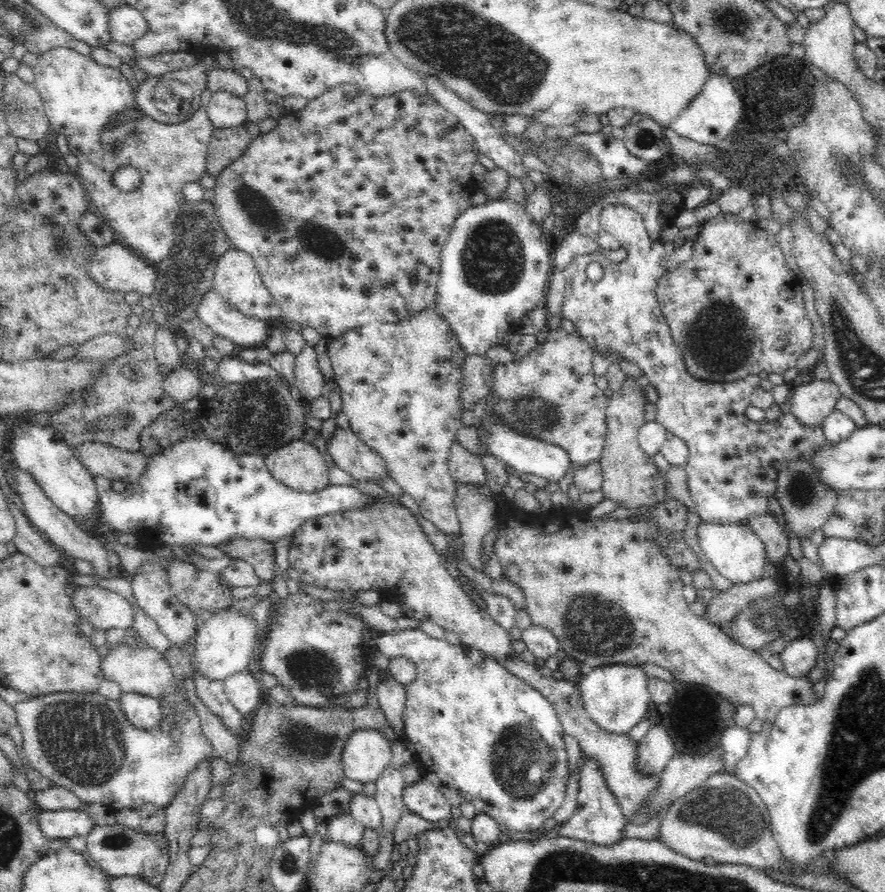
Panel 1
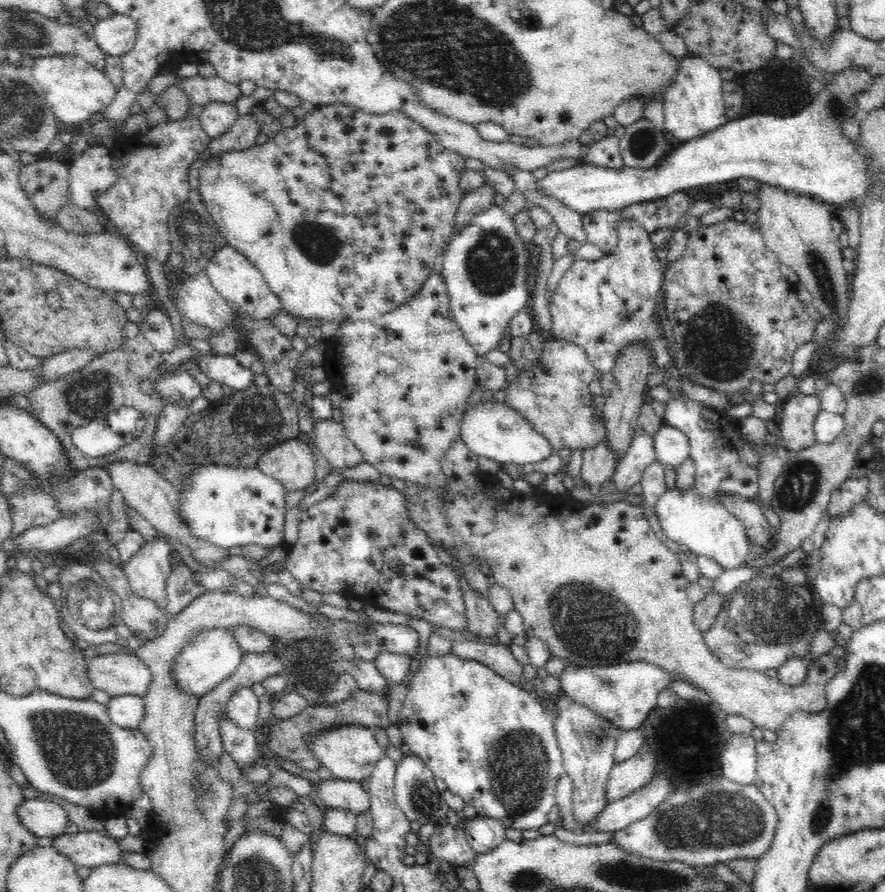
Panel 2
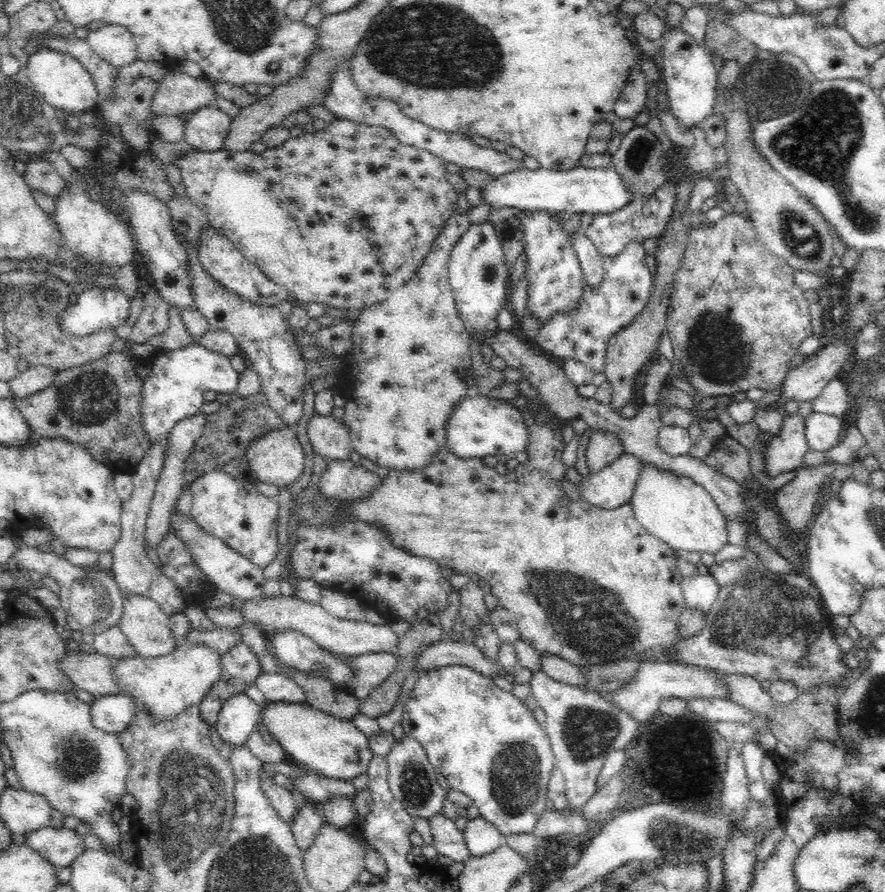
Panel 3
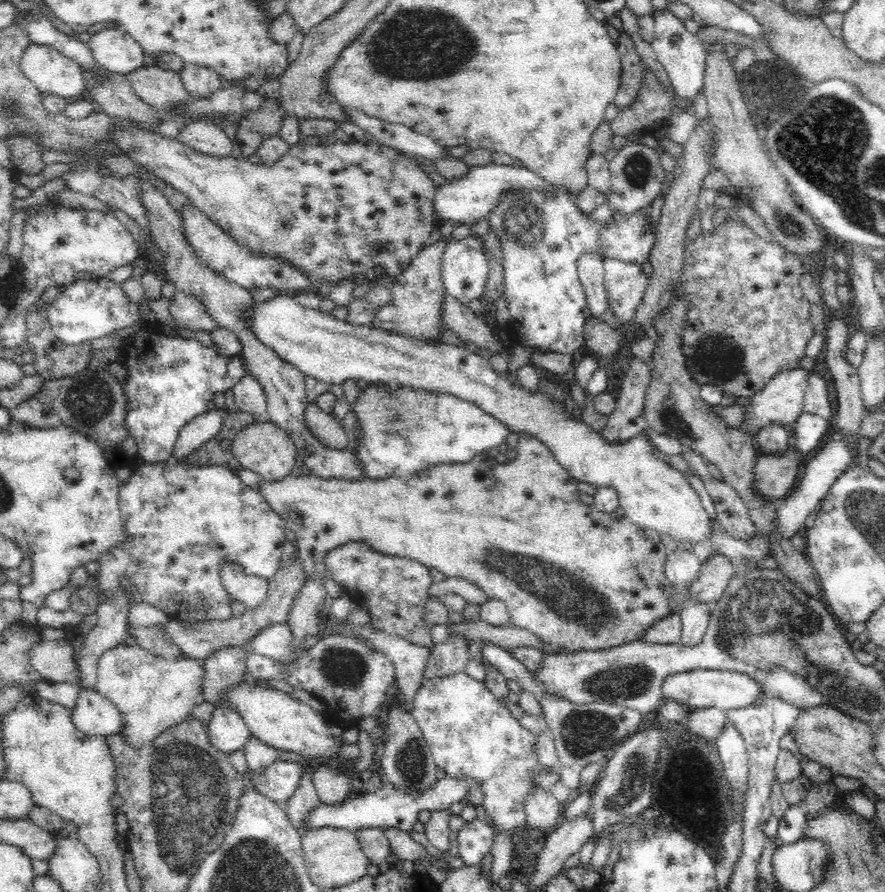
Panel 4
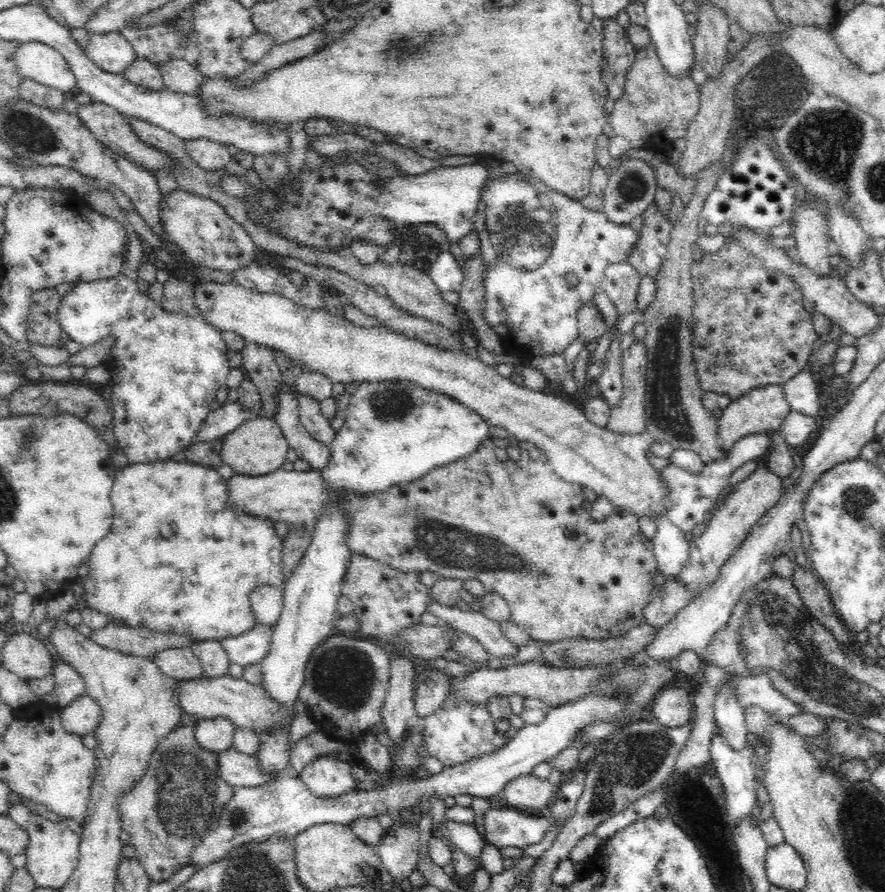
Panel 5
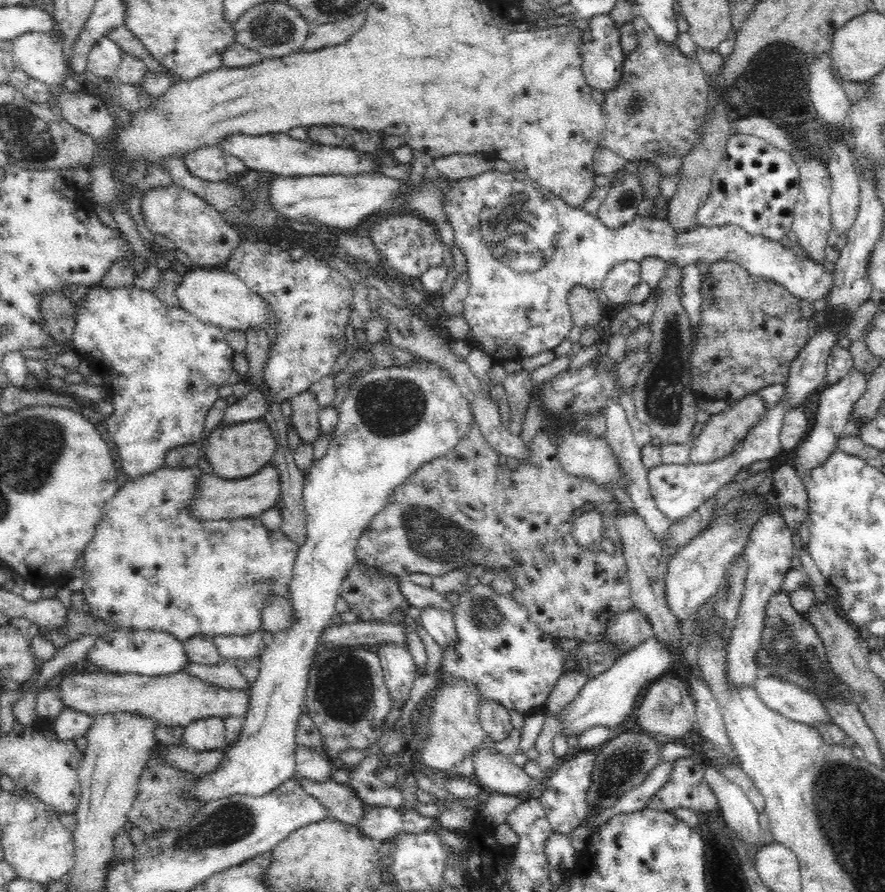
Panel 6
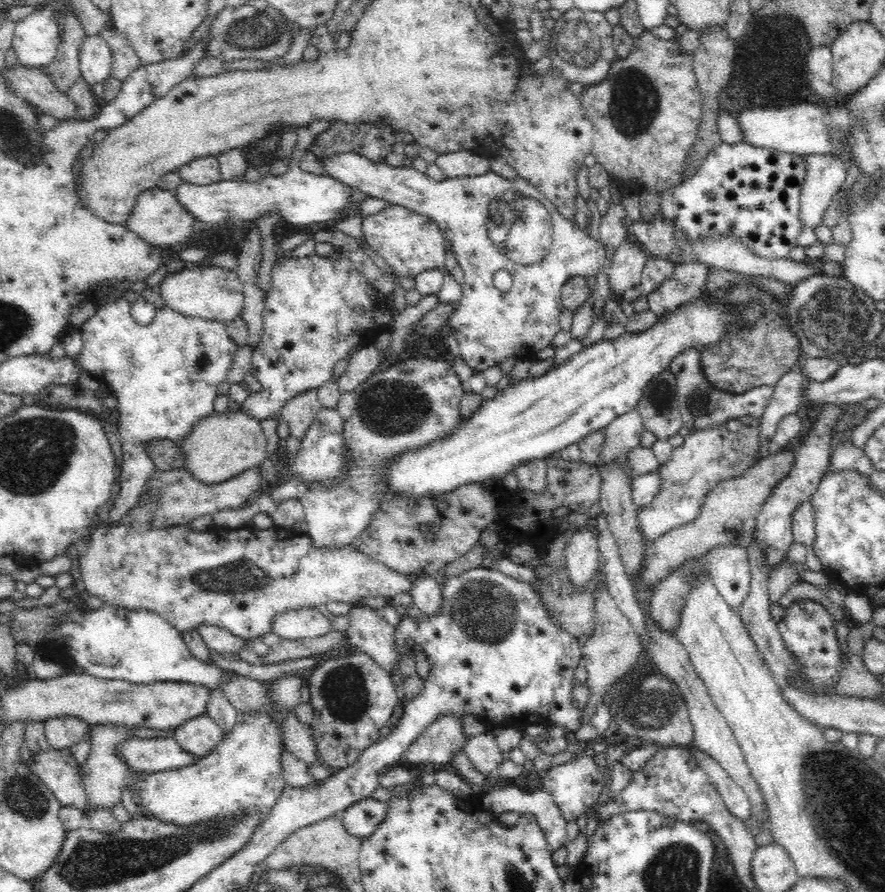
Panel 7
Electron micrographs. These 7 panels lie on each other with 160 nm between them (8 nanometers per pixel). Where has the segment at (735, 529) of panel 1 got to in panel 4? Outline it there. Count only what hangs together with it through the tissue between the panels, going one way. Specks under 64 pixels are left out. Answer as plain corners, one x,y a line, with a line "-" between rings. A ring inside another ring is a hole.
280,294
258,304
258,308
248,318
248,325
266,345
277,352
278,356
293,364
305,376
324,381
330,386
342,385
346,380
366,380
369,384
374,384
378,380
396,380
398,384
416,385
418,388
432,389
434,392
473,402
504,422
510,429
510,433
512,431
518,434
528,432
540,437
552,449
558,463
564,465
569,475
577,481
594,484
597,488
600,486
615,488
618,493
619,506
634,524
655,531
658,535
668,534
676,542
684,540
691,544
704,540
710,534
712,520
702,507
698,493
690,487
690,483
686,481
682,472
654,454
653,444
650,443
646,431
628,440
610,443
583,420
575,420
570,412
566,412
561,402
553,400
540,391
529,391
519,386
517,382
510,382
506,379
506,374
492,369
492,360
486,360
464,347
442,342
438,344
419,342
419,340
375,330
370,325
350,325
346,320
336,319
330,312
301,306
294,294

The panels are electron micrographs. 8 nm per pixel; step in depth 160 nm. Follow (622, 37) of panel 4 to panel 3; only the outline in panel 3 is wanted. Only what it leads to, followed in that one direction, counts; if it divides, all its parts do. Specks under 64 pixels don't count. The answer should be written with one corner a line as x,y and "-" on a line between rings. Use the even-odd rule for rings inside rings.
640,71
631,72
624,91
614,107
618,120
634,120
643,108
646,108
649,83

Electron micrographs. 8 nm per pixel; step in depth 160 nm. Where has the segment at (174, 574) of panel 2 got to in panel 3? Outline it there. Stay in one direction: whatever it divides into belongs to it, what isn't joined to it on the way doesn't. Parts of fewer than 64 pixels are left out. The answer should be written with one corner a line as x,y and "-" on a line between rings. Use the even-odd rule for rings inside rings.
169,434
166,438
162,438
160,442
149,444
148,450
144,458
132,468
131,480
133,482
133,491
127,501
123,502
121,512
121,537
111,550
113,556
112,567
109,571
120,589
122,599
138,595
140,597
156,601
158,607
168,615
182,613
186,605
186,598
180,592
171,578
166,578
160,572
160,568
156,567
152,560
146,556
146,544
144,534
146,530
146,522
148,520
149,508
151,500
155,493
155,486
160,476
165,454
167,451

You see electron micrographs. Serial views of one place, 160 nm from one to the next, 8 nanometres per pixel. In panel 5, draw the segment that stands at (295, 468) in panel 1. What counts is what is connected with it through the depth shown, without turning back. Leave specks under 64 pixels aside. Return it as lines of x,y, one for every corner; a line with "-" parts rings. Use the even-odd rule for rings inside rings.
251,417
238,428
222,437
220,456
223,465
228,464
234,474
246,476
264,476
276,469
288,466
286,453
289,446
283,430
273,417

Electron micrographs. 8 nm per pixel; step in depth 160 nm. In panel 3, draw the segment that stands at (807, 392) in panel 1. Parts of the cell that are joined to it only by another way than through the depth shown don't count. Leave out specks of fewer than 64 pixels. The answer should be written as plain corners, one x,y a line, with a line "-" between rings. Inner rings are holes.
797,413
788,414
782,420
778,434
767,441
763,470
776,478
784,472
794,471
803,464
803,456
810,450
806,440
805,419

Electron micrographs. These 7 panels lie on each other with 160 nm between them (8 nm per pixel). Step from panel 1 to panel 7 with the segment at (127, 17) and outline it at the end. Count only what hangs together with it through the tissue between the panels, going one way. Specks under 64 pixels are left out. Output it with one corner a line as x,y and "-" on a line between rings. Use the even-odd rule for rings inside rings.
86,35
79,48
81,76
92,87
110,78
113,56
109,44
98,35

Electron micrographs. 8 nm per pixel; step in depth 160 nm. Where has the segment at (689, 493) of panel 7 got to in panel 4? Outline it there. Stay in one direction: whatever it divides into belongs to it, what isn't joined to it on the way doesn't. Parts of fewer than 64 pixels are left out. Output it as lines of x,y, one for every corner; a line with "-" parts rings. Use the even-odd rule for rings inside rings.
800,367
794,370
779,372
766,386
756,394
753,394
748,404
747,415
744,413
744,422
739,426
739,430
748,434
758,434
766,424
788,424
792,425
797,416
803,412
808,390
809,381
808,371

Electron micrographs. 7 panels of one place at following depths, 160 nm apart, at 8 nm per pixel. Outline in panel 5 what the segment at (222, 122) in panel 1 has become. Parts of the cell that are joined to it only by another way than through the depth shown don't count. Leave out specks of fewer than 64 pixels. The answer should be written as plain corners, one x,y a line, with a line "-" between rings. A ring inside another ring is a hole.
208,139
185,140
186,151
191,160
206,171
225,169
226,164
233,160
228,147

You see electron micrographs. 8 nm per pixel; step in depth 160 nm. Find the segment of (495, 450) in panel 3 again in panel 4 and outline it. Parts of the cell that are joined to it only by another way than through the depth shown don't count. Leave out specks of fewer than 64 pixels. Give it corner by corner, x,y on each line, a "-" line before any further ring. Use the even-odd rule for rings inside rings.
368,385
356,400
354,412
362,433
357,434
356,448
346,448
346,450
353,450
357,459
364,465
368,478
391,475
406,477
434,464
465,463
472,460
474,456
499,446
510,434
510,429
504,422
473,402
445,394
430,396
422,391
412,391
408,388
402,390
400,395
398,401
392,401
383,394
383,388

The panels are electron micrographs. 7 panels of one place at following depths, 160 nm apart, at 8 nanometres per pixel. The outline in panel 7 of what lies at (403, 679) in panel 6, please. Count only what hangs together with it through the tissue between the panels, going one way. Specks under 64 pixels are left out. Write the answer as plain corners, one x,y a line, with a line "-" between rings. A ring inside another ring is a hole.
353,606
349,616
350,626
346,630
349,645
357,646
359,651
365,652
392,676
394,669
400,668
401,659
397,654
396,641
394,641
395,628
385,622
381,610
373,610
370,606

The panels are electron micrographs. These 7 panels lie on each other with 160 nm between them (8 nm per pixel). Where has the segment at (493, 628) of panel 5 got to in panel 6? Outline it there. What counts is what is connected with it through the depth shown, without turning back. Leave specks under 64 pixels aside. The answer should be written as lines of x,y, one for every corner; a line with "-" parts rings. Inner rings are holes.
408,574
398,577
399,589
410,605
419,608
442,608
454,614
454,604
446,600
445,596
436,592
432,587
426,588
410,581

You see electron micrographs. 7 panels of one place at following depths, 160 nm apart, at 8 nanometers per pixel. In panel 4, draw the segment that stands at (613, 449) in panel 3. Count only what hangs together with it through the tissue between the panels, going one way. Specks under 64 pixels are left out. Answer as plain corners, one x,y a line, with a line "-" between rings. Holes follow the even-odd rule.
677,282
669,306
665,308
662,316
656,318
654,330
658,336
653,340
652,361
648,365
640,358
634,357
634,360
630,360
626,365
625,378
615,391
616,408
609,414
606,425
598,433
606,441
615,443
628,440
649,428
652,433
677,438
680,444
701,454
709,464
715,464
721,472
722,480
735,488
738,496
742,497
757,530
766,535
770,554
776,561
777,568
785,572
798,588
822,600
819,581
802,550
795,549
790,537
786,537
778,529
777,512
782,504
782,498
769,500
769,497
758,493
753,480
754,465
758,456
752,444
754,435
726,425
724,419
701,400
701,384
694,380
686,368
686,357
682,347
679,346
679,332
687,304
683,298
677,298
676,287

